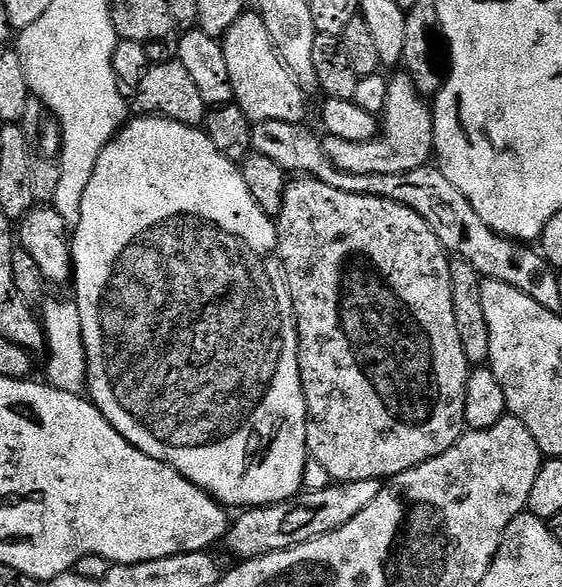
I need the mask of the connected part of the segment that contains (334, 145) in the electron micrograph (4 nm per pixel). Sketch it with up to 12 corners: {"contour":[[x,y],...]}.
{"contour":[[410,73],[395,74],[378,134],[326,139],[348,175],[407,173],[435,149],[433,110]]}

